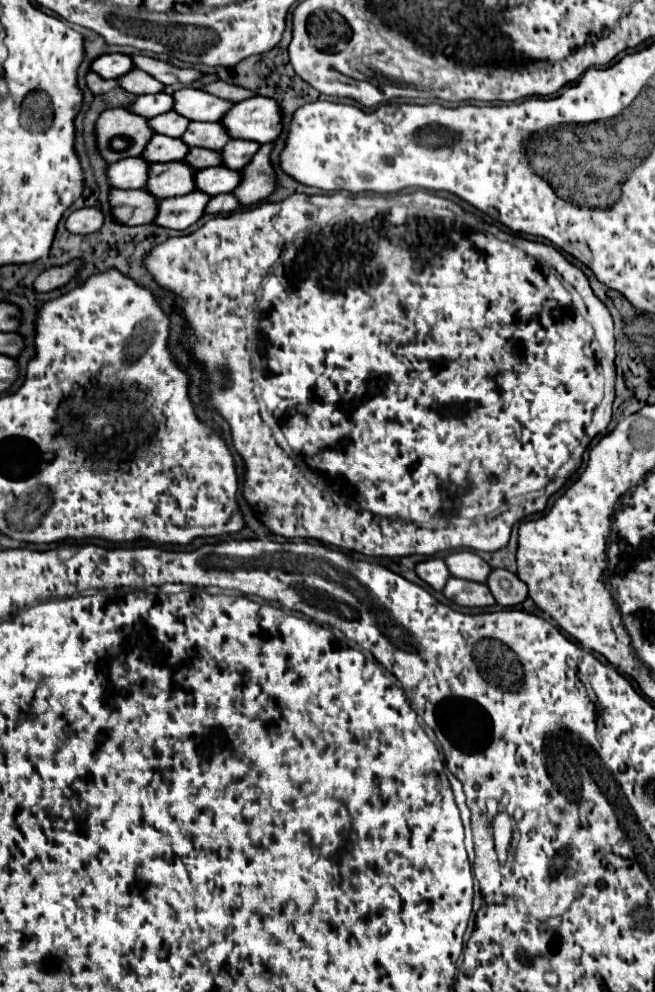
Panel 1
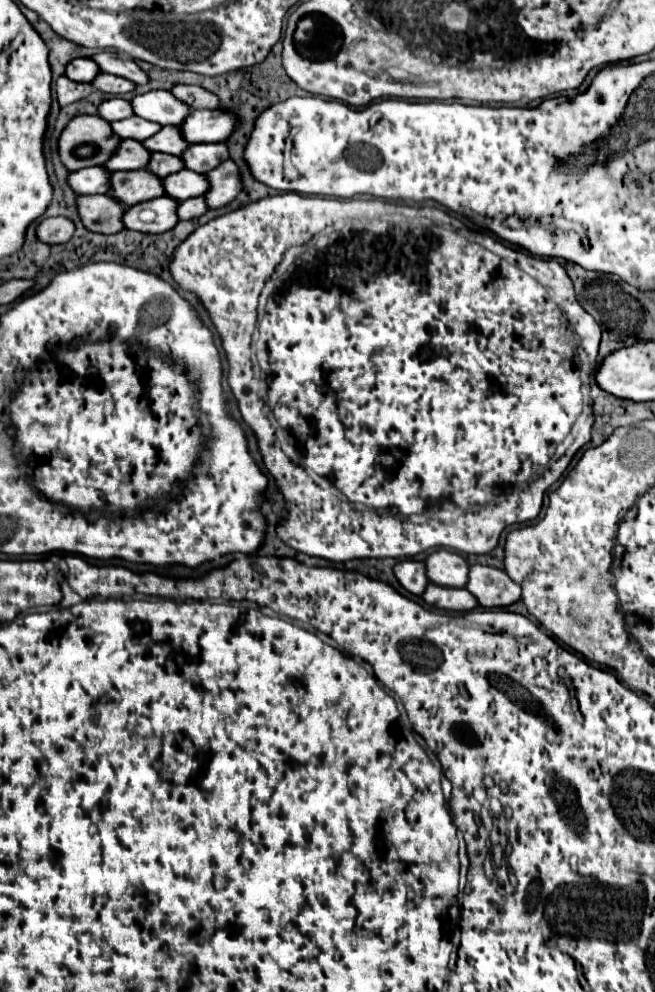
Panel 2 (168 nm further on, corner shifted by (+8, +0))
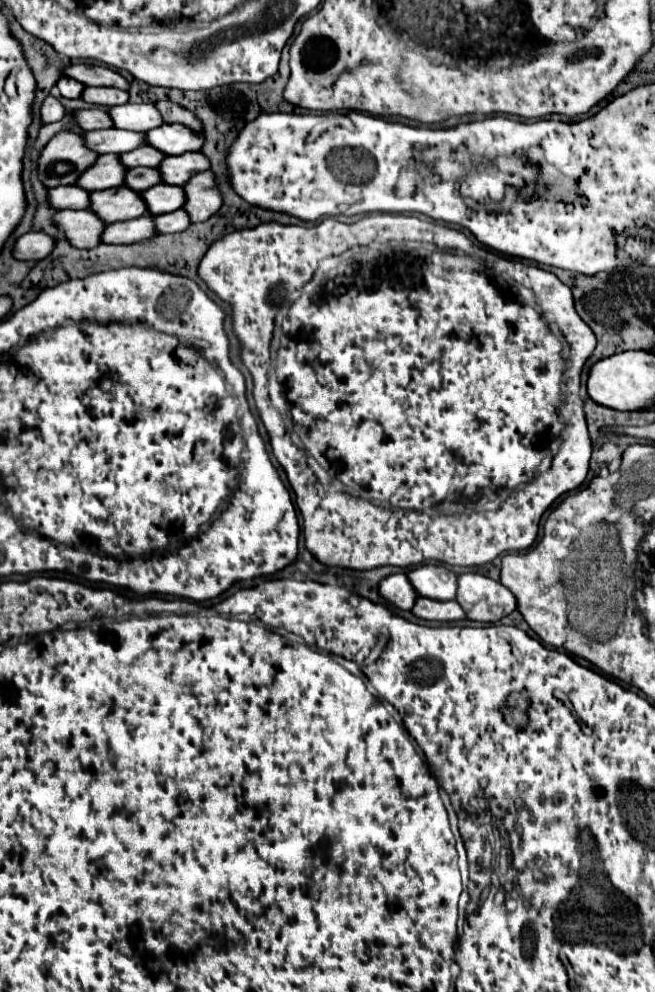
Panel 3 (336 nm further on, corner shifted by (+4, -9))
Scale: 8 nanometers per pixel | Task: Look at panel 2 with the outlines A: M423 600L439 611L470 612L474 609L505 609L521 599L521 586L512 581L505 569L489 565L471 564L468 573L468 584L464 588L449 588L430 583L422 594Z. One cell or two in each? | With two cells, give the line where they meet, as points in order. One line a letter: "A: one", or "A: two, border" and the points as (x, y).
A: two, border (464, 587), (477, 600), (480, 607)

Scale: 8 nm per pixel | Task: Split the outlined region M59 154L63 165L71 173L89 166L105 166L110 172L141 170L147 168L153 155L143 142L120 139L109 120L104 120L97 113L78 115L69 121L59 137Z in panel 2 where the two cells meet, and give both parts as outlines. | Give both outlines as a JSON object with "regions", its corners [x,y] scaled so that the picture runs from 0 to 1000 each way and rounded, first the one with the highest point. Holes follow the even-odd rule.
{"regions":[[[[125,115],[105,122],[90,138],[90,155],[93,162],[105,173],[116,173],[136,167],[157,167],[171,159],[183,146],[183,137],[171,131],[166,121],[159,121],[153,116]]],[[[185,140],[171,159],[157,165],[165,172],[200,172],[224,169],[234,154],[220,148],[220,144],[205,140]]]]}

